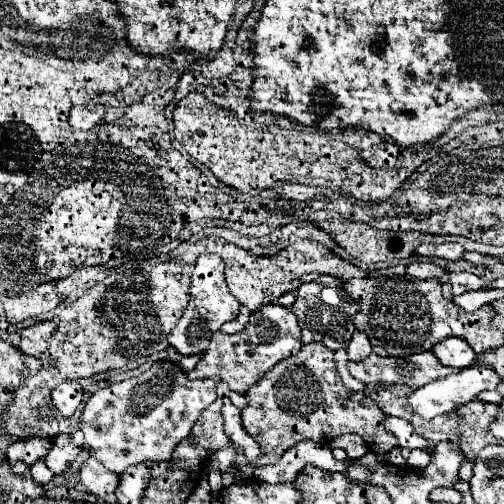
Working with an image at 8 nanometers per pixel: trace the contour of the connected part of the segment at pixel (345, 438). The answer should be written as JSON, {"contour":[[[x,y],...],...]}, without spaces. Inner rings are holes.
{"contour":[[[356,434],[340,435],[332,439],[328,445],[332,449],[344,449],[351,460],[358,459],[368,452],[368,447],[364,440]]]}

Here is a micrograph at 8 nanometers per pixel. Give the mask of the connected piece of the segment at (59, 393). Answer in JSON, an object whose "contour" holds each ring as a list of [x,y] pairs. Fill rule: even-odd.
{"contour":[[[64,381],[52,391],[52,403],[60,409],[64,417],[74,415],[82,401],[82,387],[78,381]]]}

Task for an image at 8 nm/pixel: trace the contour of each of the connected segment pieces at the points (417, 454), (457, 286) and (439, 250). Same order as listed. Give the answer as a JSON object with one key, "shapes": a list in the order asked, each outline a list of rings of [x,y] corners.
{"shapes":[[[[414,449],[414,451],[410,451],[410,457],[408,457],[406,463],[410,465],[410,467],[418,467],[418,469],[422,469],[422,467],[428,465],[429,457],[430,455],[426,451],[422,451],[422,449]]],[[[449,273],[449,281],[452,285],[453,295],[458,296],[464,291],[472,291],[484,288],[486,281],[471,273]]],[[[442,243],[442,245],[420,245],[418,249],[418,255],[424,255],[424,257],[440,257],[440,259],[446,259],[446,261],[458,261],[462,259],[464,255],[464,247],[460,243]]]]}

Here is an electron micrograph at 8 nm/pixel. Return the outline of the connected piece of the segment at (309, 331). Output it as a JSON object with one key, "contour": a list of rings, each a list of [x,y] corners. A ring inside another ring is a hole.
{"contour":[[[322,275],[296,289],[296,303],[292,305],[292,311],[302,329],[302,343],[322,341],[328,349],[336,351],[348,347],[354,333],[352,321],[360,311],[360,305],[350,299],[350,295],[344,291],[344,283],[338,277]]]}

